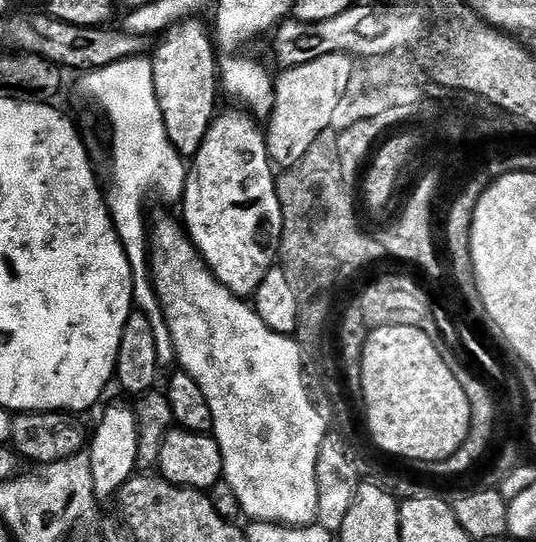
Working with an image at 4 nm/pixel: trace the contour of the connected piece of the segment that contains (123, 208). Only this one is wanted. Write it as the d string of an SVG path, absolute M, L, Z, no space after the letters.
M144 55L115 62L111 66L95 68L84 73L81 92L94 100L105 111L109 128L113 131L113 189L108 189L107 203L113 214L113 224L125 247L134 273L148 273L151 252L147 247L147 220L145 224L145 199L158 192L165 200L180 201L185 195L187 164L175 150L159 110L155 94L153 61Z

